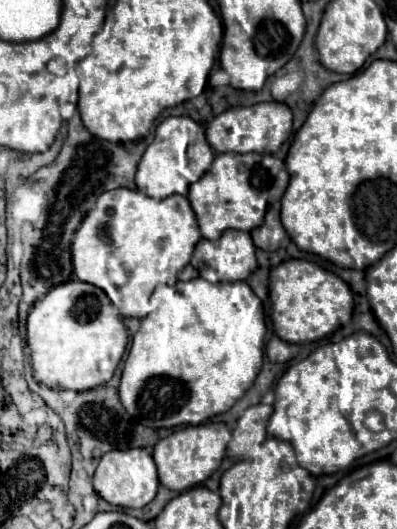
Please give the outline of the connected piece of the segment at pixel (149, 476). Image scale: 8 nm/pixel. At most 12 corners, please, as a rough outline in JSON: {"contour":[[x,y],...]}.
{"contour":[[144,448],[102,456],[94,490],[110,504],[144,508],[158,490]]}

